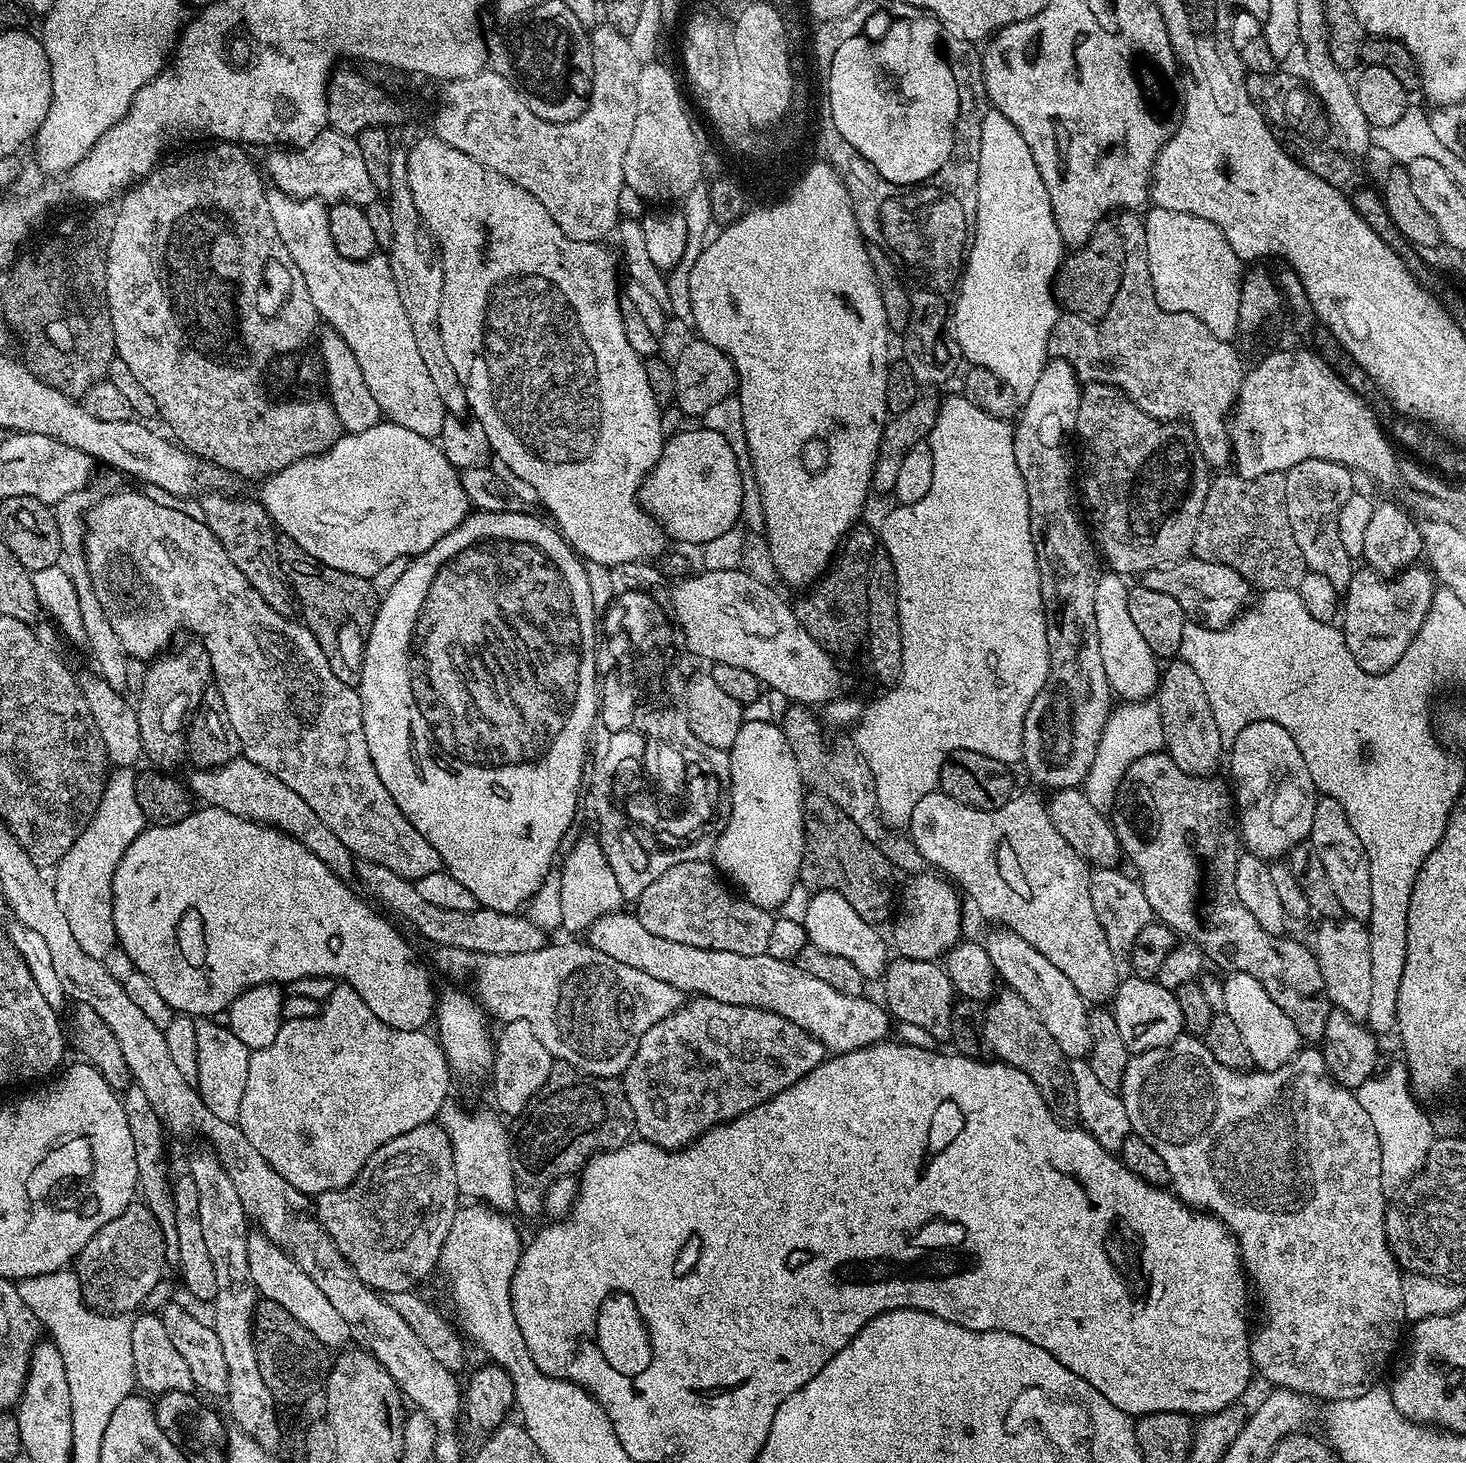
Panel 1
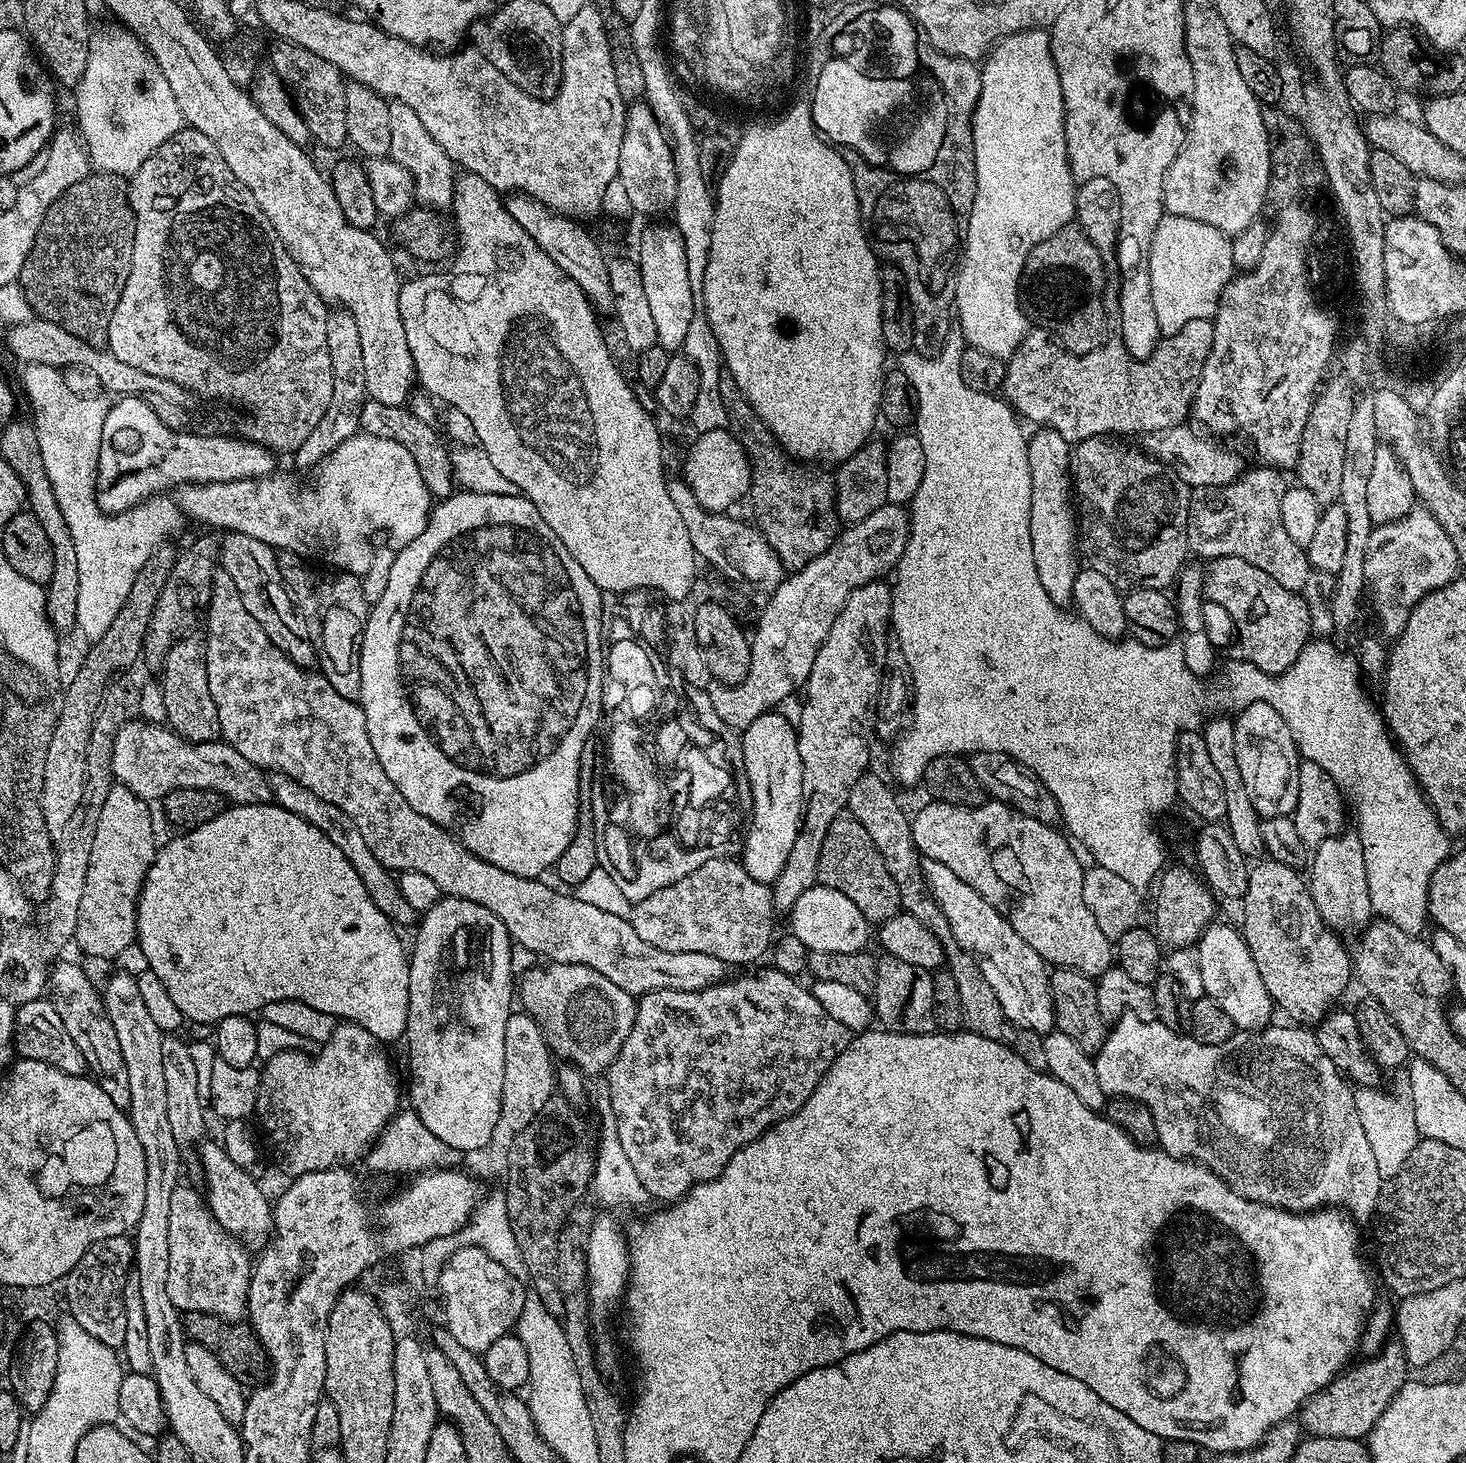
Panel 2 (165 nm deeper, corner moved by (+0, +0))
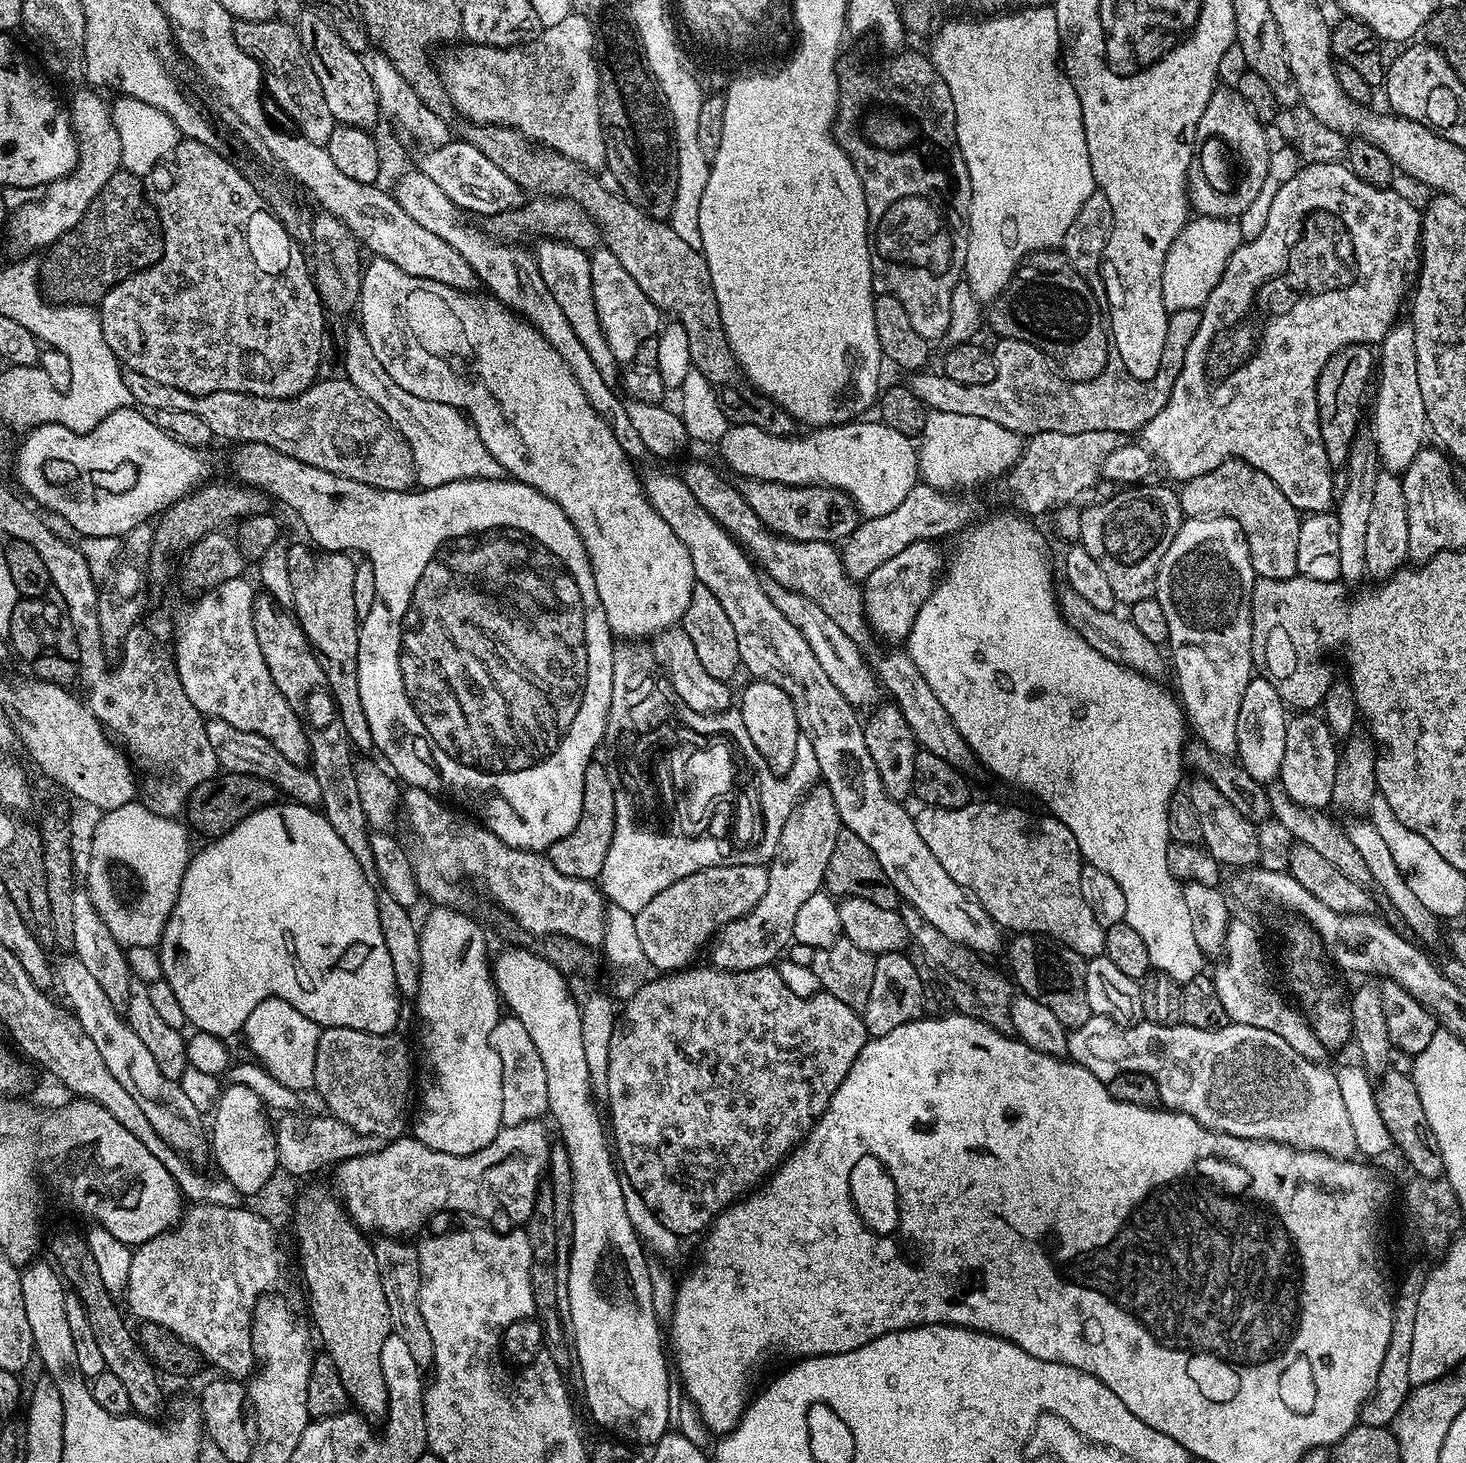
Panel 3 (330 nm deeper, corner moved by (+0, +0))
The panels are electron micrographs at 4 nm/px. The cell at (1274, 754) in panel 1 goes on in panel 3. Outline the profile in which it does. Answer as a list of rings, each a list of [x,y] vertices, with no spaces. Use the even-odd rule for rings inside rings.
[[[1253,675],[1250,686],[1246,686],[1246,694],[1242,694],[1242,706],[1238,709],[1238,746],[1236,747],[1238,762],[1246,770],[1246,774],[1250,774],[1250,778],[1267,782],[1267,780],[1275,781],[1279,777],[1282,753],[1286,751],[1286,726],[1289,722],[1289,717],[1284,716],[1284,712],[1286,713],[1286,705],[1278,690],[1274,690],[1274,686],[1270,686],[1270,682],[1266,682],[1264,676]]]

